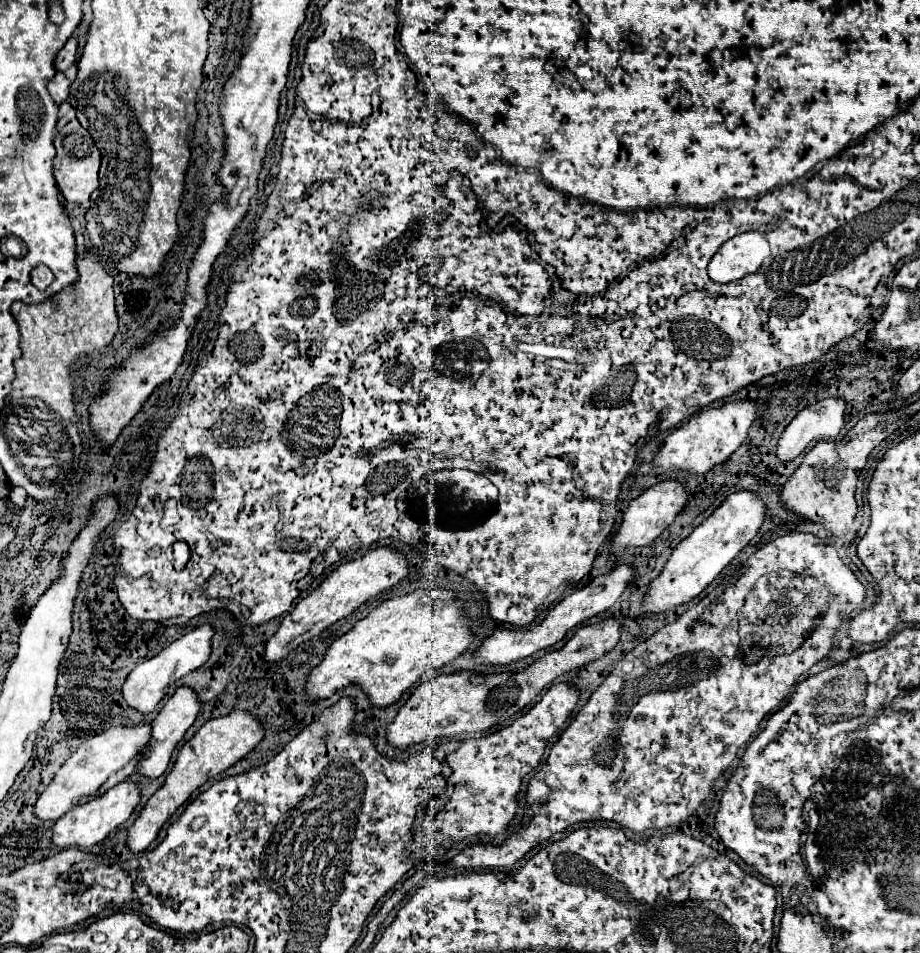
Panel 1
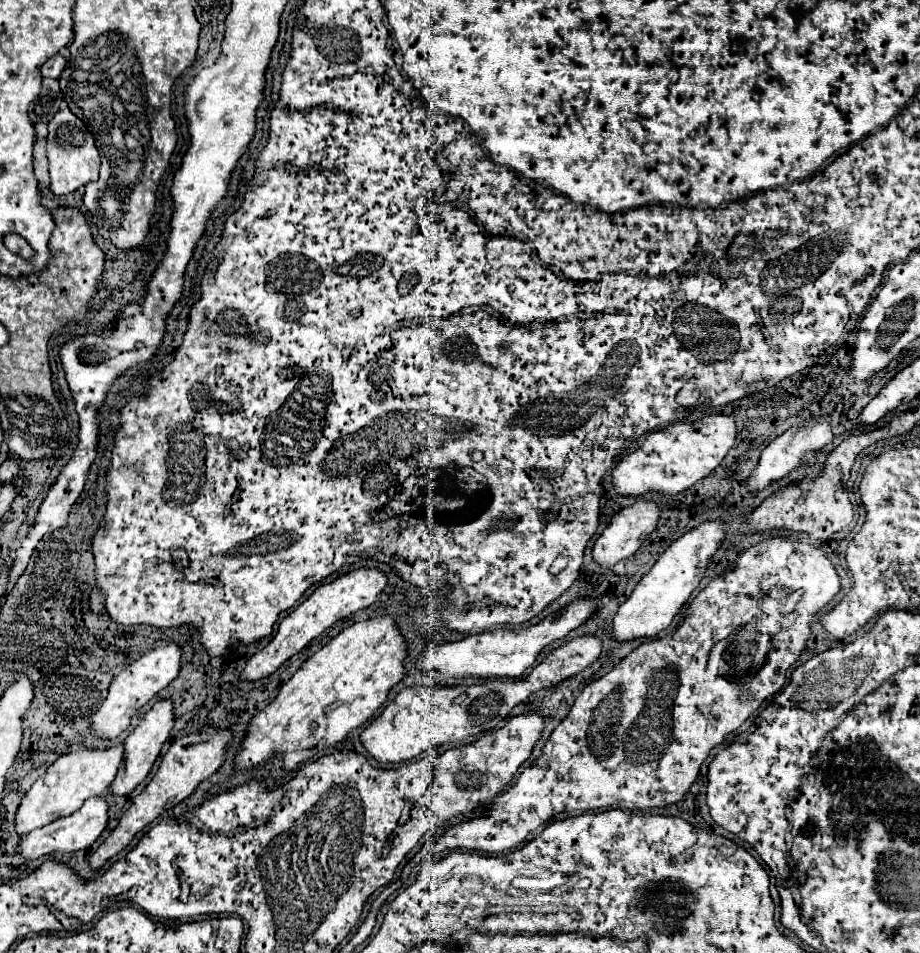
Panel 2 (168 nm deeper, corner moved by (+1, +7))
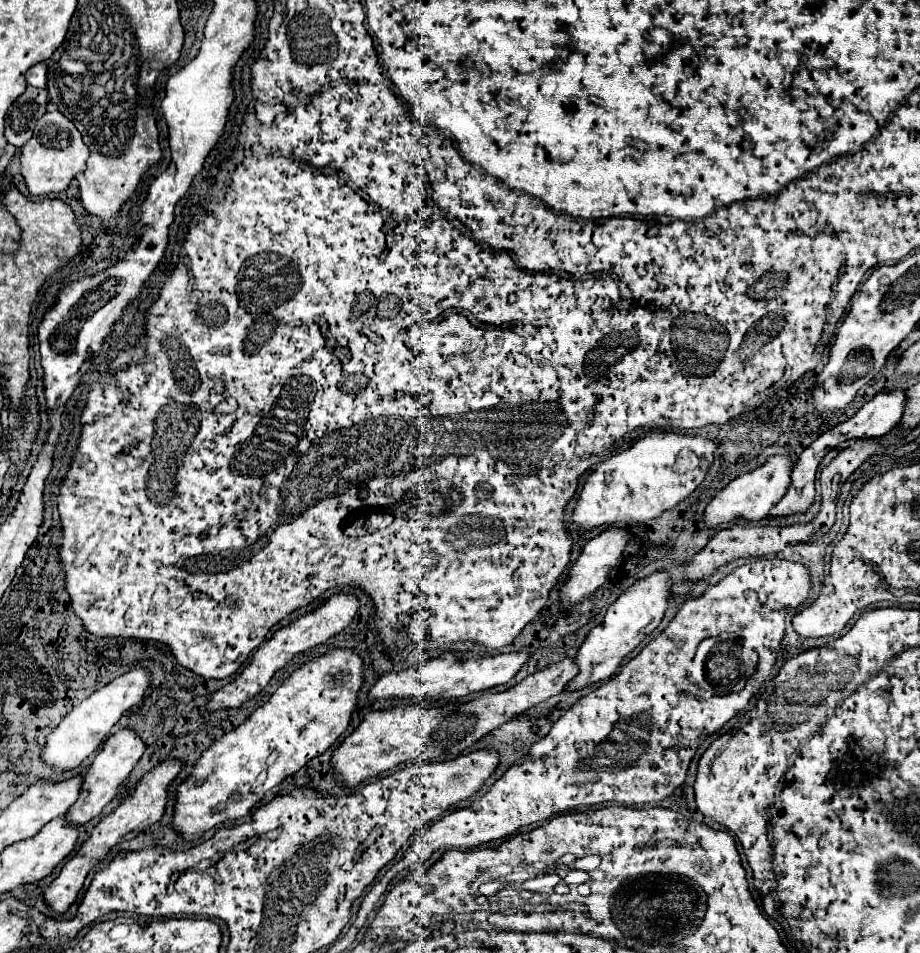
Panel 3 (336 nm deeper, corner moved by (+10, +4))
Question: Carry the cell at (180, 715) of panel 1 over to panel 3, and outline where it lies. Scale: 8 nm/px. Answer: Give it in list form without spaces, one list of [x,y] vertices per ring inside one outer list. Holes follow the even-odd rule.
[[[119,729],[117,733],[113,733],[101,747],[101,751],[95,755],[93,763],[81,773],[83,785],[81,785],[81,793],[79,799],[69,807],[65,819],[69,825],[83,825],[95,817],[101,815],[101,809],[115,797],[117,787],[129,777],[131,769],[135,767],[135,763],[141,759],[145,751],[145,743],[139,739],[139,735],[133,729]]]

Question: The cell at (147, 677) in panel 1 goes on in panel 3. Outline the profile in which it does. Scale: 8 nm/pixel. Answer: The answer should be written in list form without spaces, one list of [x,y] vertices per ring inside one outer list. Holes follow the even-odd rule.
[[[133,669],[117,679],[113,679],[109,685],[101,687],[93,695],[89,695],[85,701],[81,701],[77,707],[71,709],[71,713],[47,735],[45,749],[41,751],[41,761],[51,767],[53,773],[63,773],[69,769],[79,767],[93,751],[99,749],[99,745],[107,739],[109,731],[117,725],[123,713],[127,713],[131,707],[135,707],[151,681],[151,673],[143,669]]]

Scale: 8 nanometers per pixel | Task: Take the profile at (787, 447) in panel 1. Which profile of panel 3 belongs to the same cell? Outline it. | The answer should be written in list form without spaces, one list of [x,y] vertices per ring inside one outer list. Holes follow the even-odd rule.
[[[787,451],[785,455],[771,457],[763,467],[757,467],[755,471],[745,473],[745,475],[737,477],[735,481],[731,481],[705,507],[705,515],[703,515],[705,527],[713,529],[721,523],[731,523],[735,519],[743,519],[743,521],[761,521],[761,519],[765,519],[769,509],[775,507],[777,501],[781,501],[781,497],[785,495],[785,491],[791,483],[791,469],[793,469],[791,451]]]

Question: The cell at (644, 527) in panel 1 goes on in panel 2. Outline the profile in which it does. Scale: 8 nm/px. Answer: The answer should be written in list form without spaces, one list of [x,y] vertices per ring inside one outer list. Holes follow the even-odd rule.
[[[638,500],[632,506],[624,506],[620,512],[616,512],[616,516],[608,524],[608,528],[596,540],[594,560],[604,568],[612,568],[616,562],[632,556],[642,546],[642,542],[656,530],[658,520],[660,520],[660,504],[656,504],[652,500]]]

